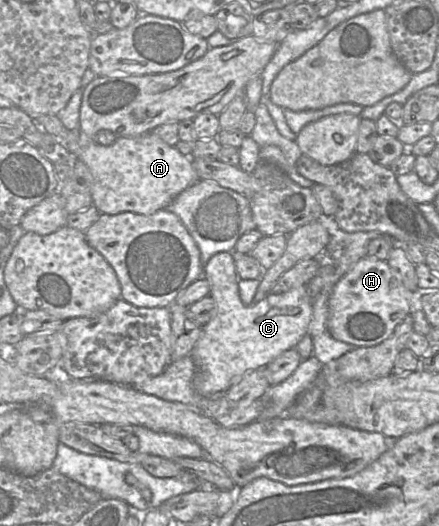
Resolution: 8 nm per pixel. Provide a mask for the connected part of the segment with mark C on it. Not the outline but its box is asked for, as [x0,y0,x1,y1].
[190,252,313,398]

